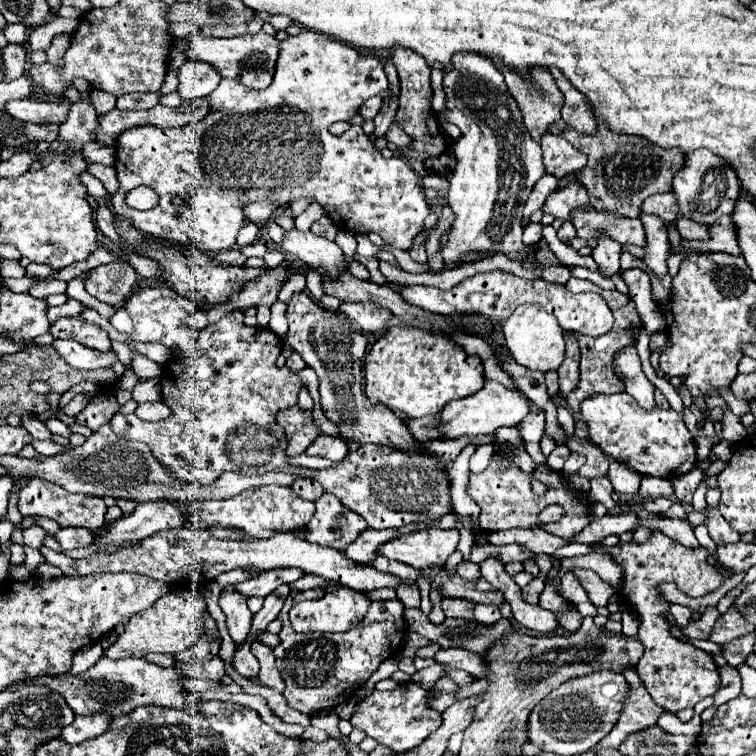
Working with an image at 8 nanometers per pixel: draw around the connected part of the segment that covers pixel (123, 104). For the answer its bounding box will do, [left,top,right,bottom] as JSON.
[117,93,161,110]

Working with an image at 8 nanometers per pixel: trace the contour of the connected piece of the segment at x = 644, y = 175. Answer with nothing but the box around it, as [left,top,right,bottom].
[549,121,685,217]

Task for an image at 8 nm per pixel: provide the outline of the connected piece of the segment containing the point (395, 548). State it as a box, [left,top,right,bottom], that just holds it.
[379,527,459,569]

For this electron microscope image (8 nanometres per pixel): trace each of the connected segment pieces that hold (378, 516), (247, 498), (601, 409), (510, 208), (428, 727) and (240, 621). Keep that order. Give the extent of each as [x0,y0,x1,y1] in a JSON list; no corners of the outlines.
[[313,447,449,529],[187,485,315,539],[581,395,697,479],[441,55,545,267],[351,681,441,753],[219,585,253,647]]

